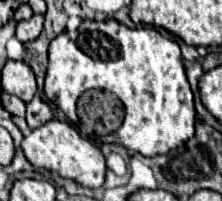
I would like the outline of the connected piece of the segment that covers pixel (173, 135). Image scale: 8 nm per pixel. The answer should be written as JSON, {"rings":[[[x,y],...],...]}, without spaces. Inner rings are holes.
{"rings":[[[109,18],[103,22],[85,20],[77,28],[77,36],[71,32],[59,34],[49,46],[45,96],[65,112],[83,138],[89,136],[103,144],[115,142],[143,156],[167,154],[195,134],[193,92],[185,76],[179,44],[153,28],[127,28]]]}

